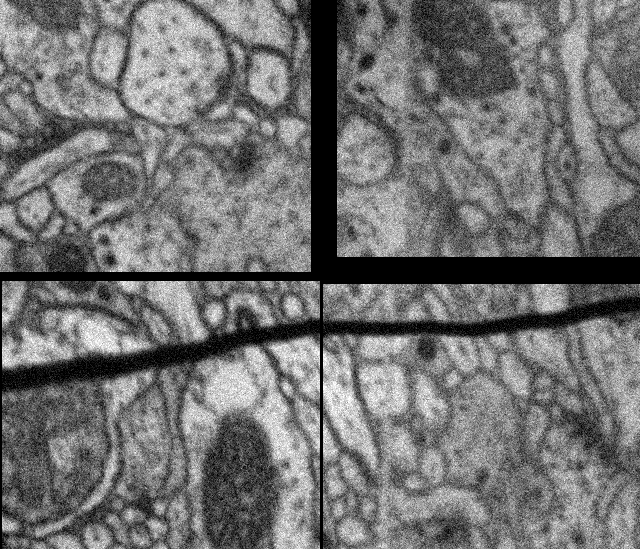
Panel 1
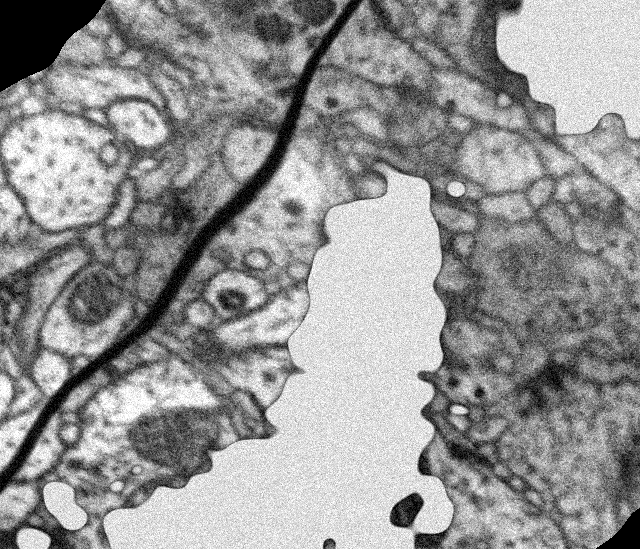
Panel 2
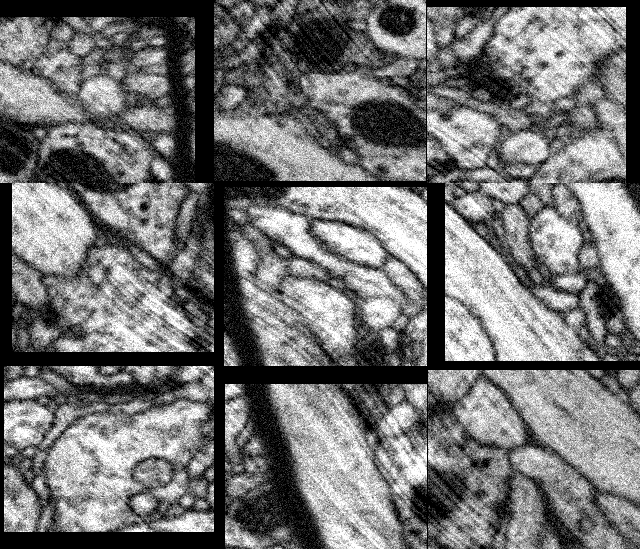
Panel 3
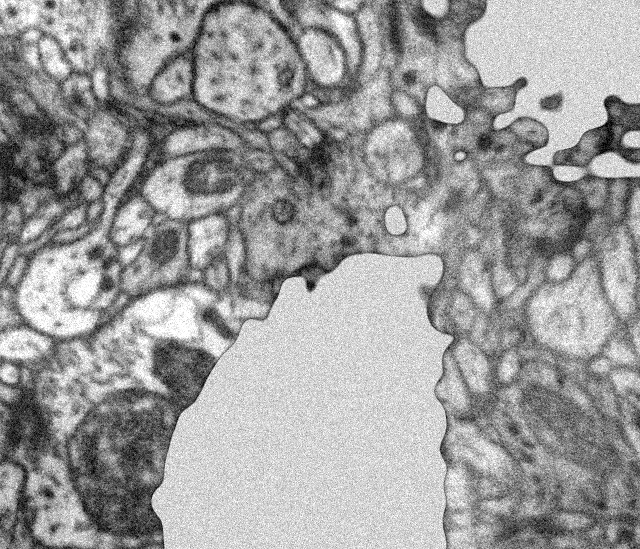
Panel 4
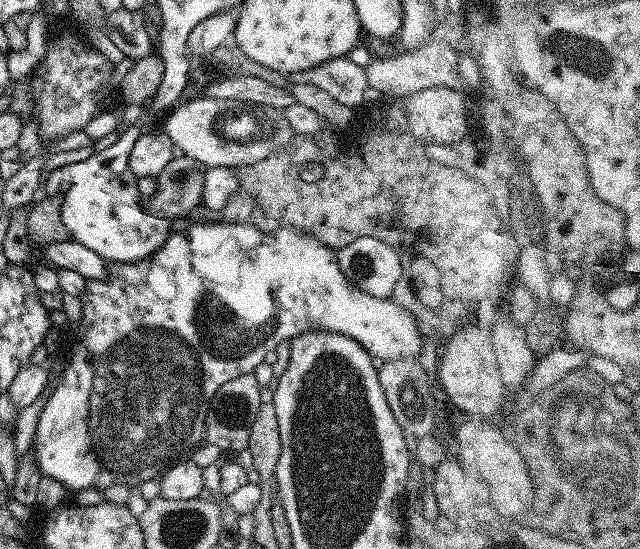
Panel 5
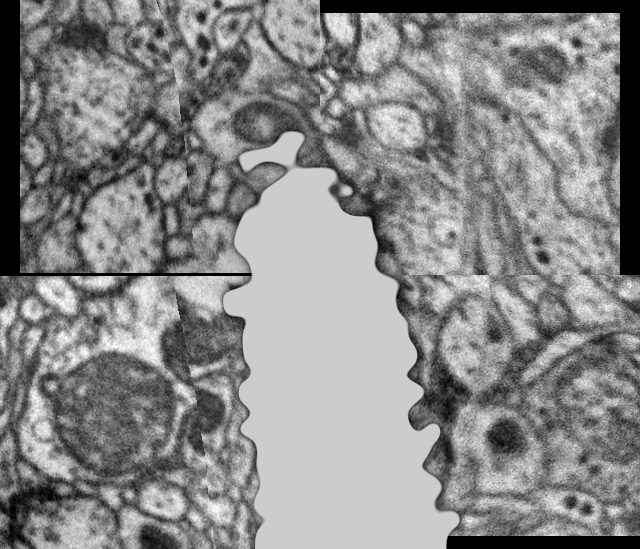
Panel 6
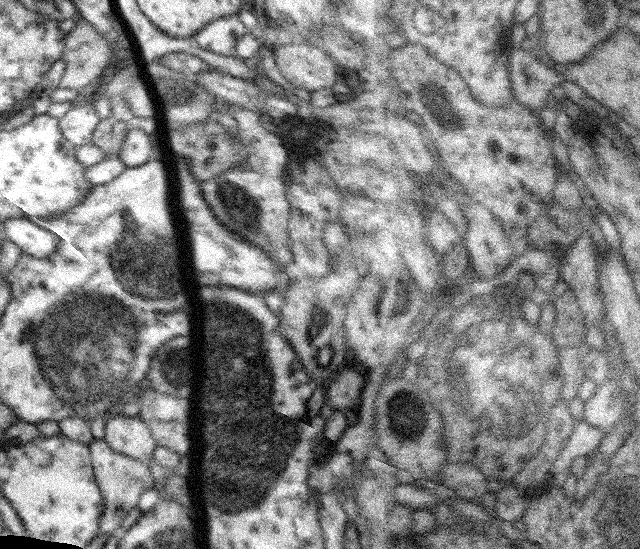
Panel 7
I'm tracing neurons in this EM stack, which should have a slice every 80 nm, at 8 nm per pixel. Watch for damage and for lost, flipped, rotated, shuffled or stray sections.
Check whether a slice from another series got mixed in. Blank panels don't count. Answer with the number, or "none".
3

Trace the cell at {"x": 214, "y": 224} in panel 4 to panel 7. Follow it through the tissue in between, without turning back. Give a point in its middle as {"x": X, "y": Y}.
{"x": 136, "y": 153}

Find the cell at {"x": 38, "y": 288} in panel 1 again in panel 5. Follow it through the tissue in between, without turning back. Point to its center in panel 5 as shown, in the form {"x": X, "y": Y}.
{"x": 179, "y": 192}

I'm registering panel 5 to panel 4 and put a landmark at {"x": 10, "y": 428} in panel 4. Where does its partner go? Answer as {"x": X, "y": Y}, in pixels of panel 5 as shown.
{"x": 40, "y": 333}

